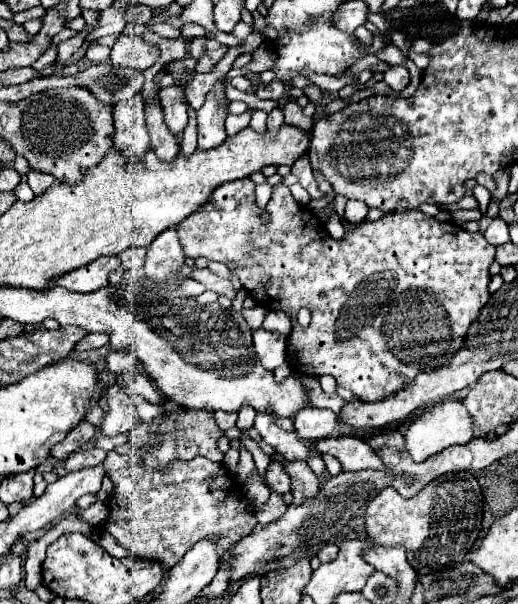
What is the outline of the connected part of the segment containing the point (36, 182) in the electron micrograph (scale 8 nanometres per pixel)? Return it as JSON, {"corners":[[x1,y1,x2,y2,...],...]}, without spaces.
{"corners":[[30,172,28,174,28,184,30,184,30,188,34,190,34,194,36,196,40,196,40,194,44,194,46,192,46,188,50,188,52,184,54,184,54,176,46,176,46,174,42,174,42,172]]}

